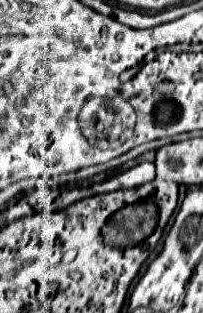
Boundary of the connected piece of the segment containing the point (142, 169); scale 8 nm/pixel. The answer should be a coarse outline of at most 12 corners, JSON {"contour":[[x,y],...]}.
{"contour":[[140,163],[112,181],[102,181],[102,193],[132,189],[156,177],[154,163]]}

